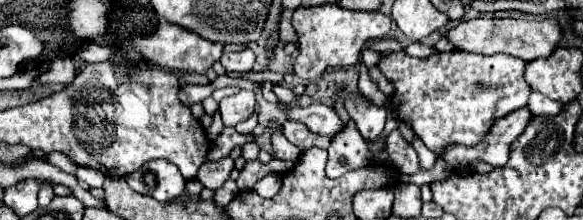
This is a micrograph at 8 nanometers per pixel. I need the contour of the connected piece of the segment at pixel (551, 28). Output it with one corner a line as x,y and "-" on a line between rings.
470,19
462,21
448,33
448,39
460,49
468,53
480,55
496,55
506,53
512,57
520,57
526,63
538,57
550,57
562,39
562,29
556,19
544,21
526,21
526,19

